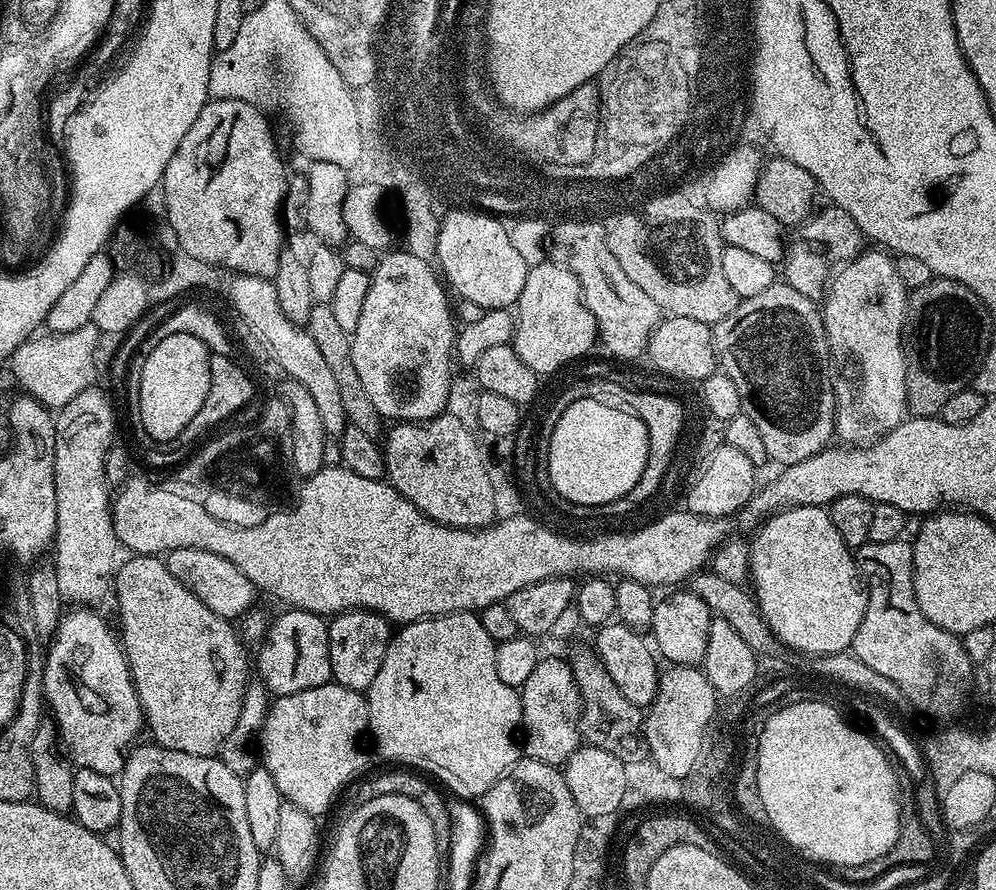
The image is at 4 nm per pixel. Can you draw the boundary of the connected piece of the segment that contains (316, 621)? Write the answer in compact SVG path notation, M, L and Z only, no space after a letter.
M289 607L269 623L258 648L260 653L254 656L254 668L260 671L259 681L273 697L298 694L332 680L328 620L323 616Z

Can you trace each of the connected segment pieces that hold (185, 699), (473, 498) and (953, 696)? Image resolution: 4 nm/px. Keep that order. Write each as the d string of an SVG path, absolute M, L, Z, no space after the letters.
M132 554L127 558L129 560L125 564L123 561L114 573L114 597L120 611L118 636L124 645L124 657L128 660L147 731L149 728L151 739L166 750L216 756L230 730L234 730L234 722L238 722L244 691L250 683L250 656L244 653L245 641L233 621L224 620L214 614L206 602L194 598L194 594L170 574L160 556Z
M448 415L418 424L396 422L387 429L382 440L384 461L388 463L387 479L434 522L451 528L487 528L493 523L493 507L492 490L484 472L486 454L476 441L477 433L472 433L458 417Z
M901 538L894 542L874 542L863 544L854 552L859 575L866 585L868 605L862 618L862 626L858 626L858 634L854 634L850 652L871 669L883 677L890 678L909 698L913 709L918 713L925 712L932 720L952 720L964 708L968 700L968 691L972 688L972 671L974 665L966 654L964 642L953 632L942 630L942 626L934 626L926 614L918 606L918 598L914 594L914 574L912 573L912 545Z

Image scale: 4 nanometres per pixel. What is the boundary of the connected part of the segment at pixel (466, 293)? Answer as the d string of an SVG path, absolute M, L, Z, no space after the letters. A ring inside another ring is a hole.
M460 206L440 221L436 251L438 268L447 287L453 293L456 291L460 300L478 302L478 306L486 310L511 309L522 294L529 269L518 255L520 247L508 244L508 236L500 232L500 224L492 224L492 220L484 220L484 216L467 216L464 207Z

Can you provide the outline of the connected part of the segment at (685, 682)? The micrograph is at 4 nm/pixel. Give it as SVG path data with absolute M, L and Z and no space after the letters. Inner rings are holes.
M678 664L665 667L661 671L658 694L643 717L643 735L648 744L650 759L657 763L662 771L673 778L683 778L693 769L704 724L711 716L717 715L716 703L718 697L714 686L710 686L710 682L705 680L699 667Z

